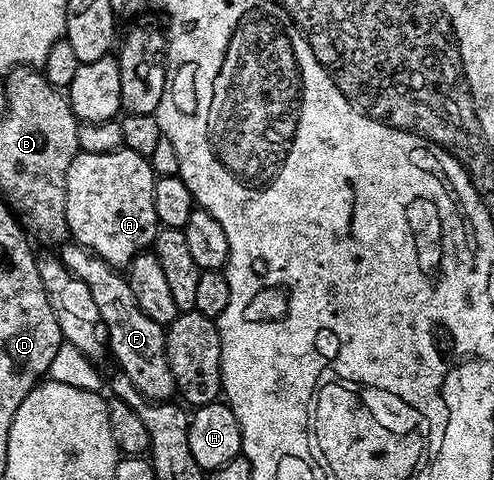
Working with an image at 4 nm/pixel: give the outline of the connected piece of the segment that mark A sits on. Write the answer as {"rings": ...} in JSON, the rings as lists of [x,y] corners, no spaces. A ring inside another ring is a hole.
{"rings":[[[122,147],[116,152],[105,154],[80,151],[79,155],[73,158],[73,166],[69,166],[67,175],[65,214],[70,239],[95,256],[100,256],[111,267],[126,269],[133,257],[148,251],[154,245],[155,236],[159,233],[161,225],[157,218],[157,210],[153,207],[156,179],[150,159],[128,148]]]}

